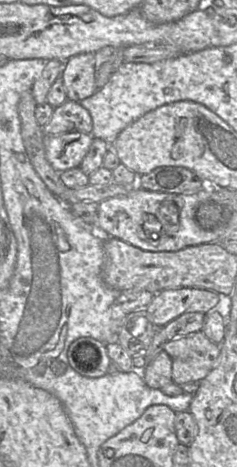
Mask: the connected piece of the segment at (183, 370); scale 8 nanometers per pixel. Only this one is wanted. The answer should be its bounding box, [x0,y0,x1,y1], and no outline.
[164,331,220,385]

